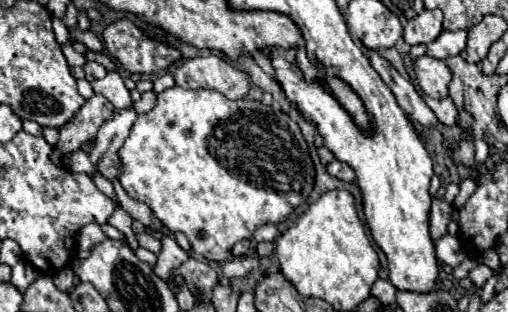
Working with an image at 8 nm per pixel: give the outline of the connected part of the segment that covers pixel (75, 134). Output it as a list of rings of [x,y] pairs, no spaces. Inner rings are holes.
[[[94,93],[90,99],[86,99],[86,103],[82,105],[82,109],[76,113],[76,117],[60,127],[60,139],[58,139],[58,151],[62,155],[68,155],[76,149],[80,149],[82,143],[88,143],[96,137],[96,131],[98,127],[108,121],[114,113],[114,107],[112,103],[100,95],[100,93]]]

